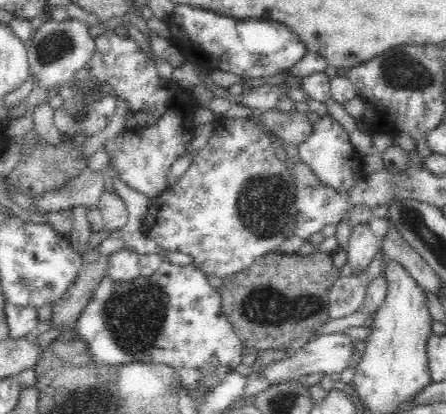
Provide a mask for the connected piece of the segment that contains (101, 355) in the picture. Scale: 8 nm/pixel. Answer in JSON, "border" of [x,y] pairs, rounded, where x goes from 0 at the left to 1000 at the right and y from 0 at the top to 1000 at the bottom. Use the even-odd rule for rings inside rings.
{"border":[[[363,628],[352,647],[332,674],[312,664],[285,681],[258,681],[238,664],[213,693],[164,795],[195,831],[195,850],[217,884],[265,884],[303,872],[374,879],[397,896],[406,930],[457,954],[527,899],[545,857],[545,826],[498,754],[491,703],[469,688],[457,657],[442,645],[392,640],[377,628]]]}

